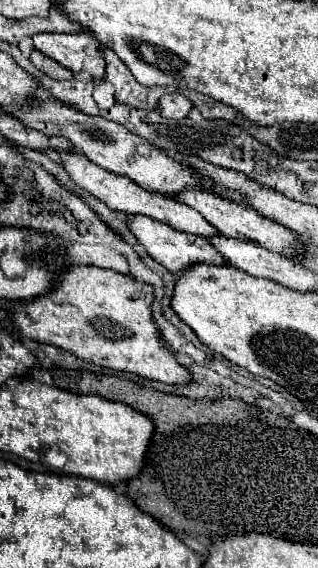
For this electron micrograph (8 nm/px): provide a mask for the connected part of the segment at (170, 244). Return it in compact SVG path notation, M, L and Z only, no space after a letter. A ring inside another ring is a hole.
M128 215L128 227L138 237L140 245L144 245L146 251L172 273L182 273L186 267L192 267L192 265L198 265L198 263L228 265L226 259L218 251L214 251L214 245L204 237L190 235L190 233L184 233L184 231L176 231L166 223L160 223L156 219L148 219L144 215Z

